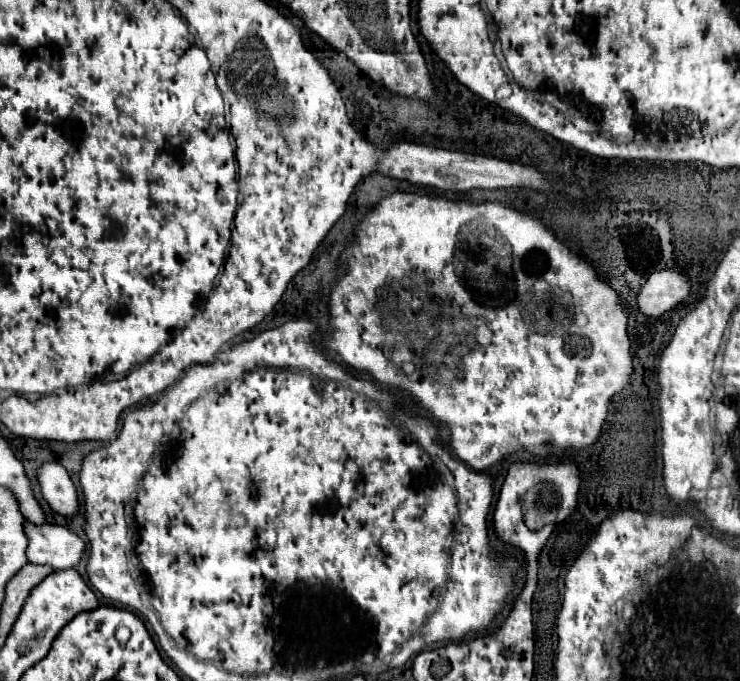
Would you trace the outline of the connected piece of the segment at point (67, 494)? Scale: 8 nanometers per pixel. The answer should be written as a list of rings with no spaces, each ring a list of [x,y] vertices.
[[[43,462],[37,468],[37,482],[41,486],[41,494],[47,500],[47,504],[63,514],[73,516],[79,508],[77,490],[67,474],[67,470],[57,462]]]

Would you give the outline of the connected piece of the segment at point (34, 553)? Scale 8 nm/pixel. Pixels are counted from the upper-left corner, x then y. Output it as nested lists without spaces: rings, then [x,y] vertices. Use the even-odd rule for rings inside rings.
[[[25,522],[25,534],[29,538],[27,560],[31,564],[47,564],[55,570],[75,568],[85,550],[85,542],[59,524]]]

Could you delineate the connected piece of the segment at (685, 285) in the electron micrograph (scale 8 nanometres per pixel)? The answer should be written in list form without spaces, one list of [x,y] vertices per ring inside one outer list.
[[[681,270],[653,272],[637,292],[637,310],[645,316],[661,316],[689,294],[689,280]]]

